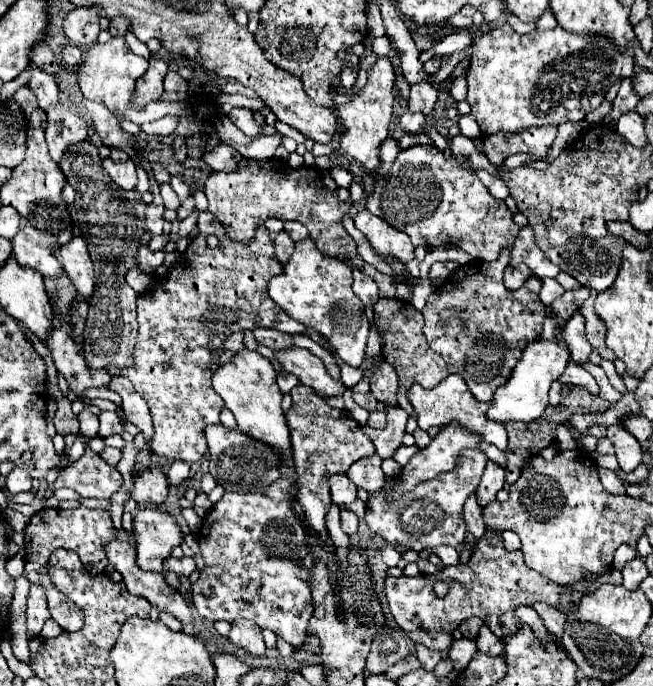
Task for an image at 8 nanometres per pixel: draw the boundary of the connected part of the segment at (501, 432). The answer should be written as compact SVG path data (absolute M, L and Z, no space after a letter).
M448 375L444 381L440 381L434 389L424 389L422 385L412 385L408 391L410 403L414 405L416 413L418 413L418 425L420 429L428 431L430 427L440 427L440 425L448 425L448 421L458 421L464 427L472 427L476 433L480 433L484 437L484 441L494 443L498 449L506 449L508 445L508 437L506 437L506 429L500 423L490 423L486 419L486 411L490 407L490 403L480 403L470 391L468 385L464 383L464 379L460 375Z

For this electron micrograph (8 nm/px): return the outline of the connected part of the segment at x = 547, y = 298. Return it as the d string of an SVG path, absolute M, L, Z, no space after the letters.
M546 277L546 279L542 279L542 291L540 291L540 301L544 303L544 305L550 305L556 297L560 297L564 293L564 289L562 289L562 285L558 283L558 281L554 281L554 279L550 279L550 277Z

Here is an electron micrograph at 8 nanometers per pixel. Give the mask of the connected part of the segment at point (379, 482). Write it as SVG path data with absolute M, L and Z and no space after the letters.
M372 455L372 457L364 457L356 463L352 463L352 467L346 471L346 475L362 489L366 489L368 493L376 493L384 487L386 483L386 475L380 467L380 457Z

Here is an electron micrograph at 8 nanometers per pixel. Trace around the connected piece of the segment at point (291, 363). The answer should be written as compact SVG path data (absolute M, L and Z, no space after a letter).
M290 347L290 349L284 349L284 351L274 351L274 357L280 363L282 373L296 375L302 385L308 385L314 391L322 391L326 395L342 395L344 383L334 381L326 373L322 359L312 355L308 349Z

